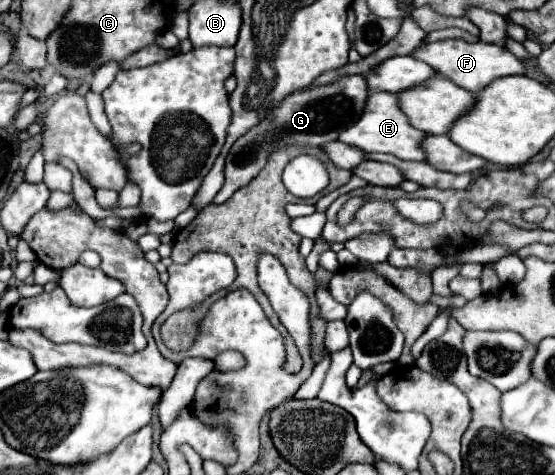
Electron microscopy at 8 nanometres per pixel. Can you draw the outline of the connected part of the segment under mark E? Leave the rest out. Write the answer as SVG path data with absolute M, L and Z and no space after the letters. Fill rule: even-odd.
M373 93L369 95L369 103L365 105L365 115L361 115L361 119L353 127L341 131L339 141L361 147L367 153L393 153L395 157L405 161L425 161L425 151L421 147L425 137L425 131L419 131L409 123L409 117L399 107L397 95Z

